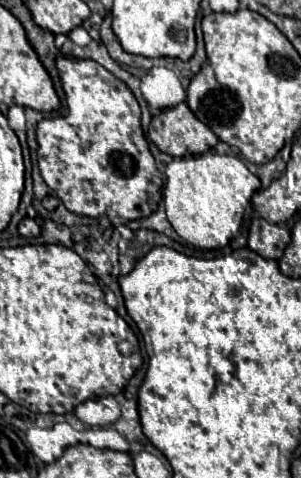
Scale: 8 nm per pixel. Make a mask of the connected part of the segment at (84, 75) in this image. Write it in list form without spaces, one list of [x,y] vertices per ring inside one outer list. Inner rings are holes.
[[[60,55],[56,59],[56,67],[60,71],[64,91],[66,91],[68,115],[44,119],[38,123],[38,129],[36,129],[38,167],[40,167],[42,179],[52,191],[56,191],[60,201],[64,201],[66,209],[76,215],[88,215],[88,217],[108,215],[114,227],[118,227],[118,219],[132,221],[132,219],[150,217],[162,201],[164,175],[158,171],[156,161],[144,139],[144,133],[140,127],[140,107],[136,97],[132,95],[132,91],[126,87],[124,81],[116,79],[96,61],[90,61],[90,59],[78,61],[78,59]]]

